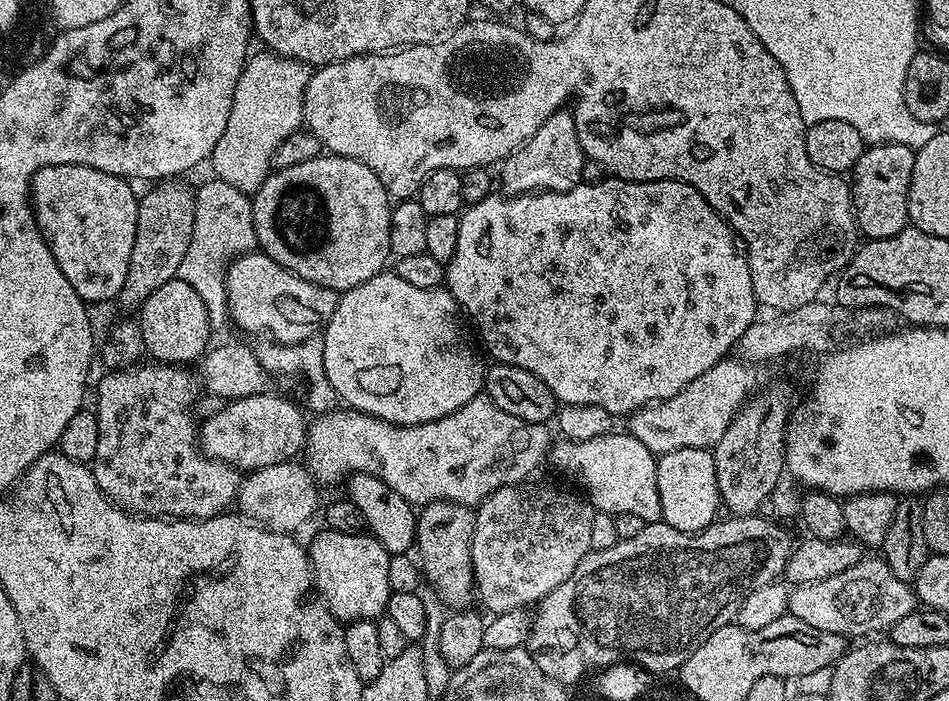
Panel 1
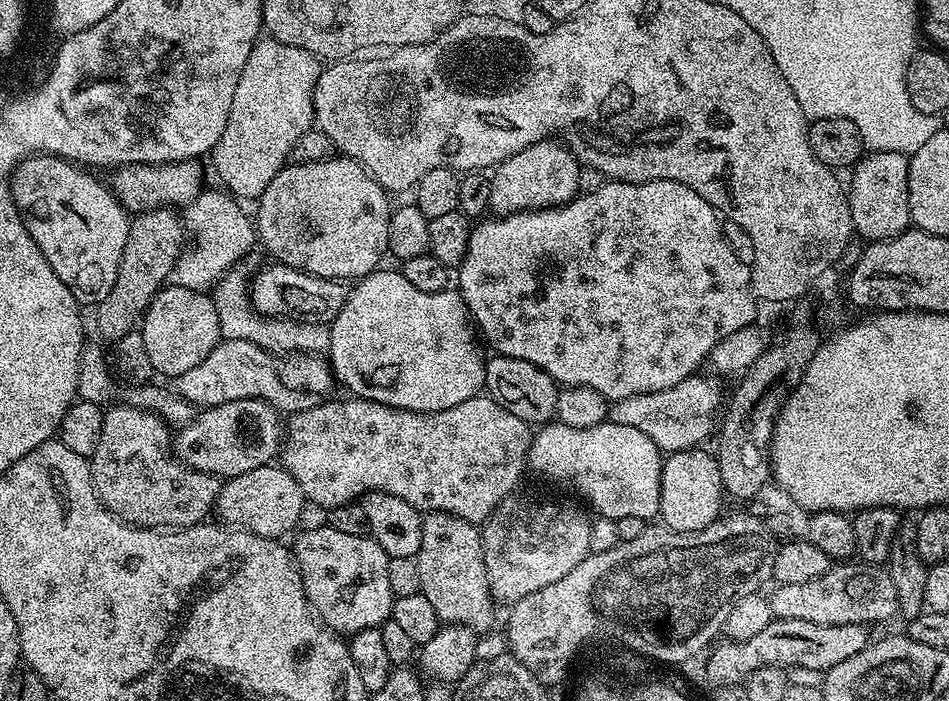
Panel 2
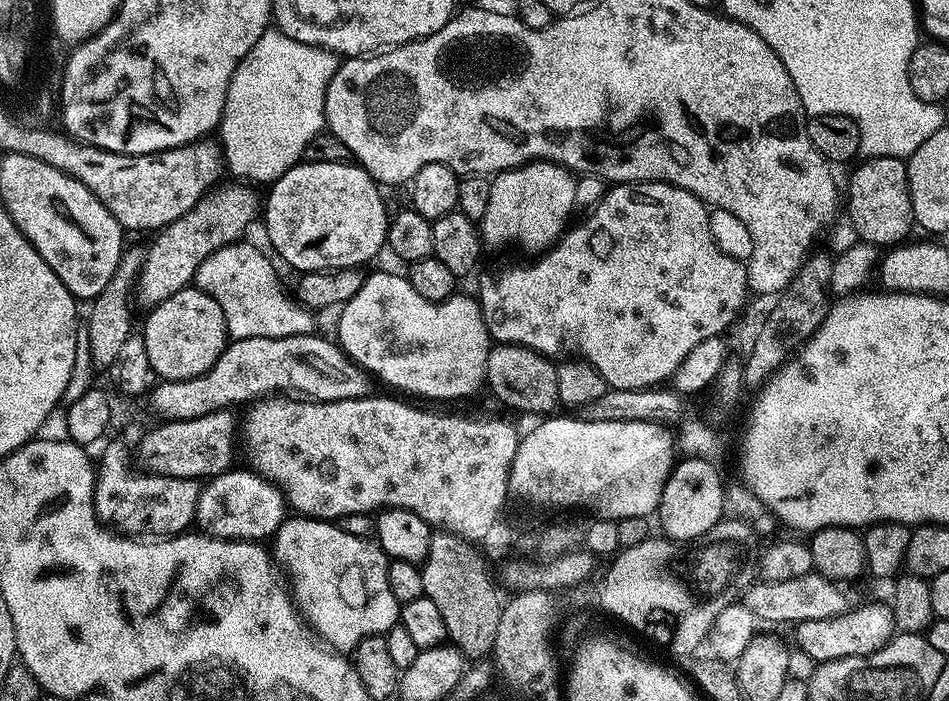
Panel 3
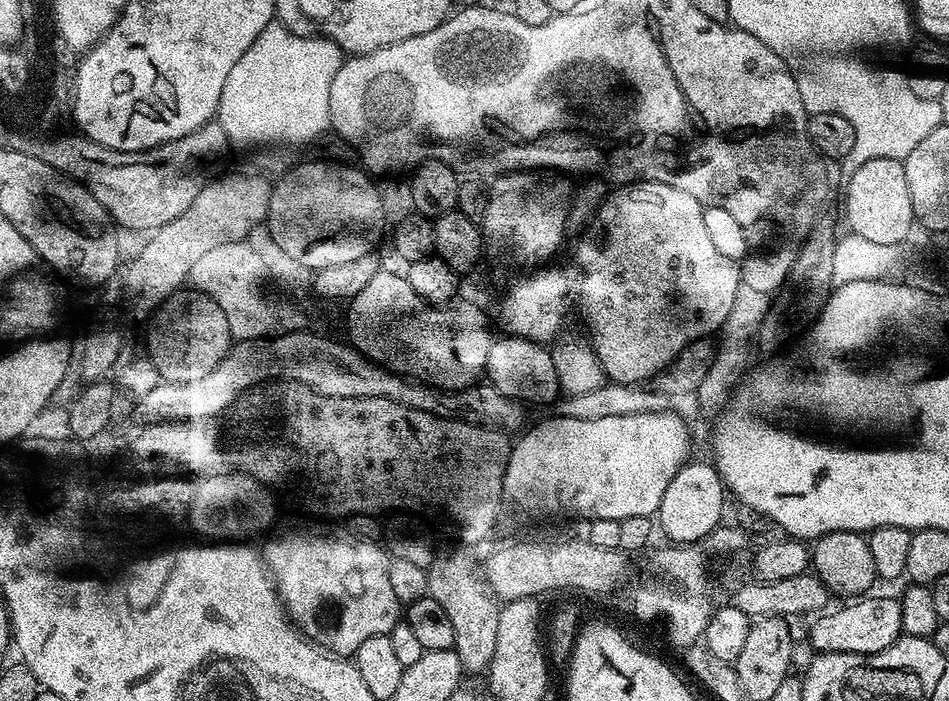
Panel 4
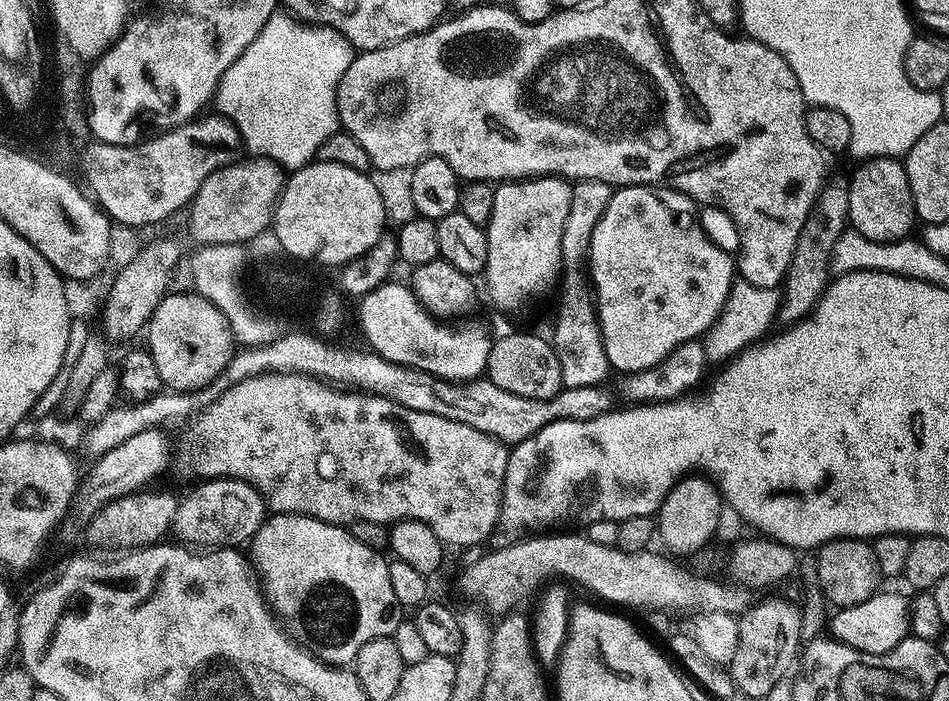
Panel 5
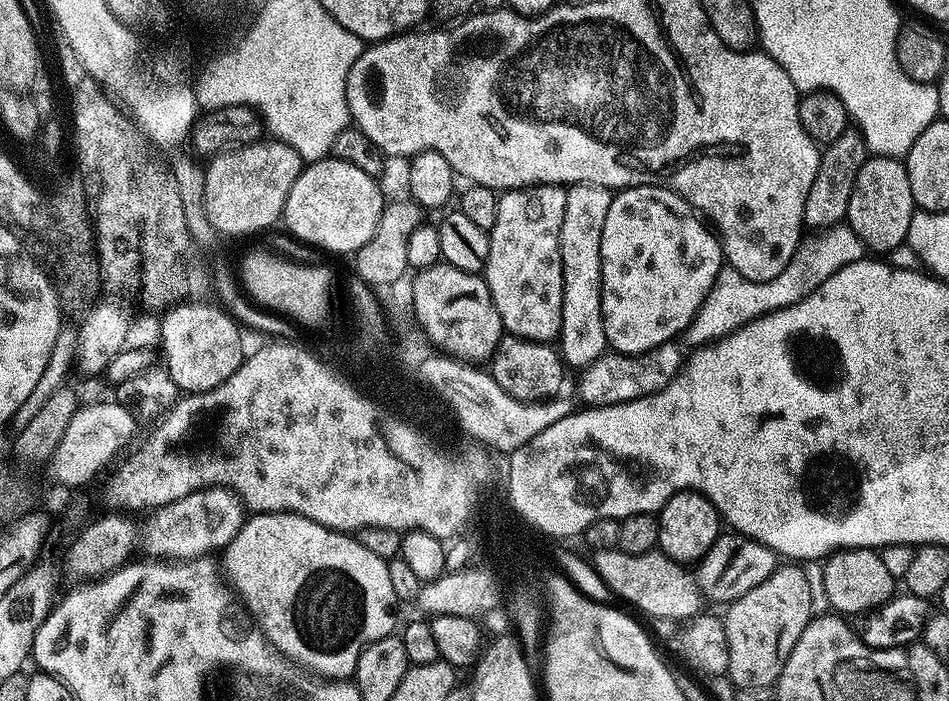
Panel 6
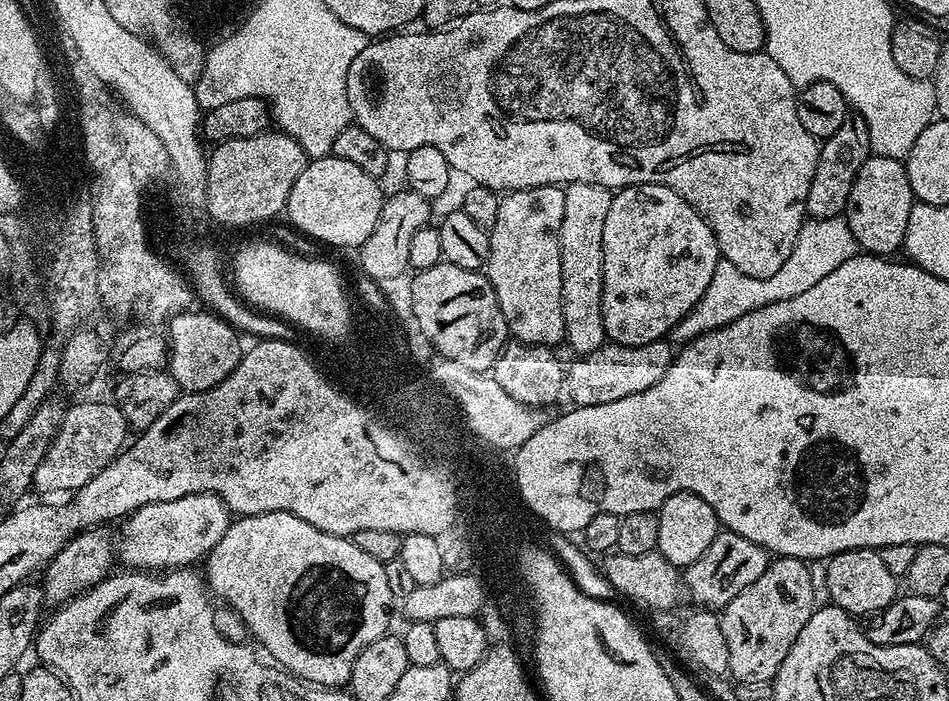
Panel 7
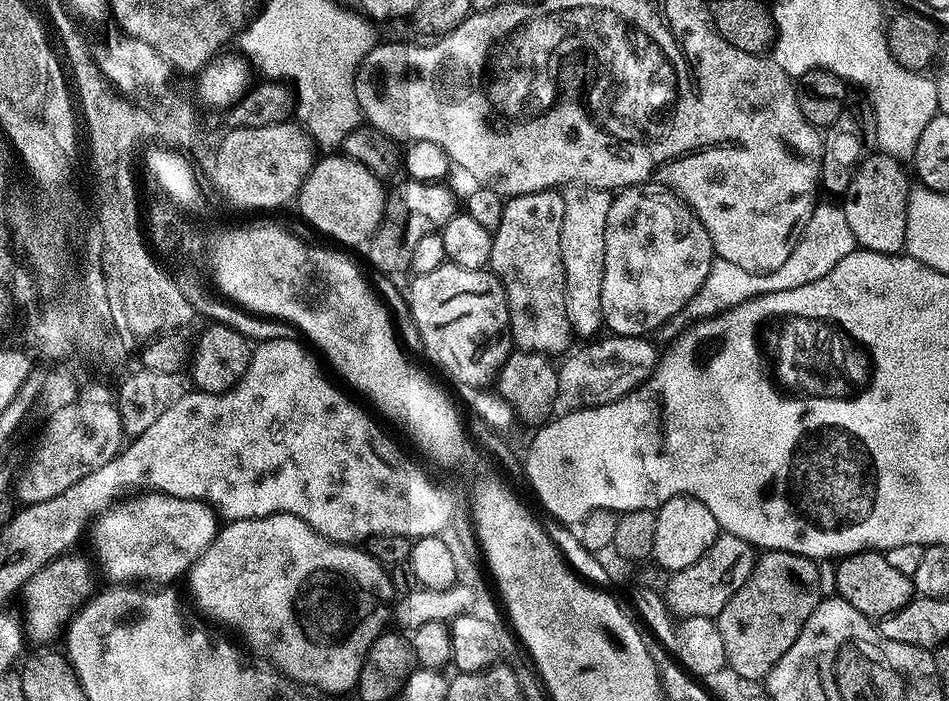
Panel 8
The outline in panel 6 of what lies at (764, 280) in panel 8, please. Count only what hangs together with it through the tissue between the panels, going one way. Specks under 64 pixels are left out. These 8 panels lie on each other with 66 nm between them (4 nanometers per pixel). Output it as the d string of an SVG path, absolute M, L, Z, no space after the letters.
M841 222L834 227L821 231L814 240L805 241L790 258L786 270L766 282L754 282L738 270L731 266L724 266L720 269L720 274L706 302L692 320L692 325L682 333L682 340L685 345L709 346L723 339L724 336L731 335L732 332L739 331L740 328L751 323L752 320L759 319L771 312L777 312L783 308L797 304L802 298L809 296L830 274L838 274L842 266L850 266L850 262L858 262L865 259L866 249L864 240L854 234L854 230L849 228L847 223Z

